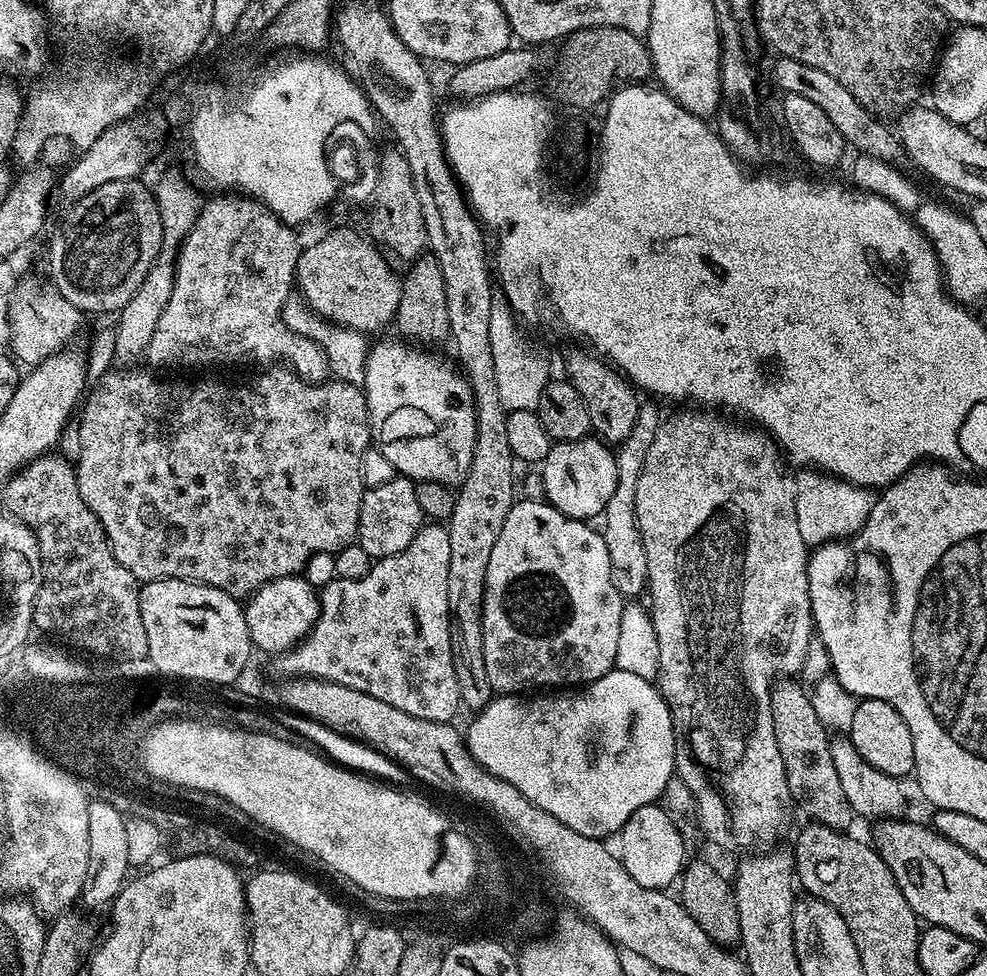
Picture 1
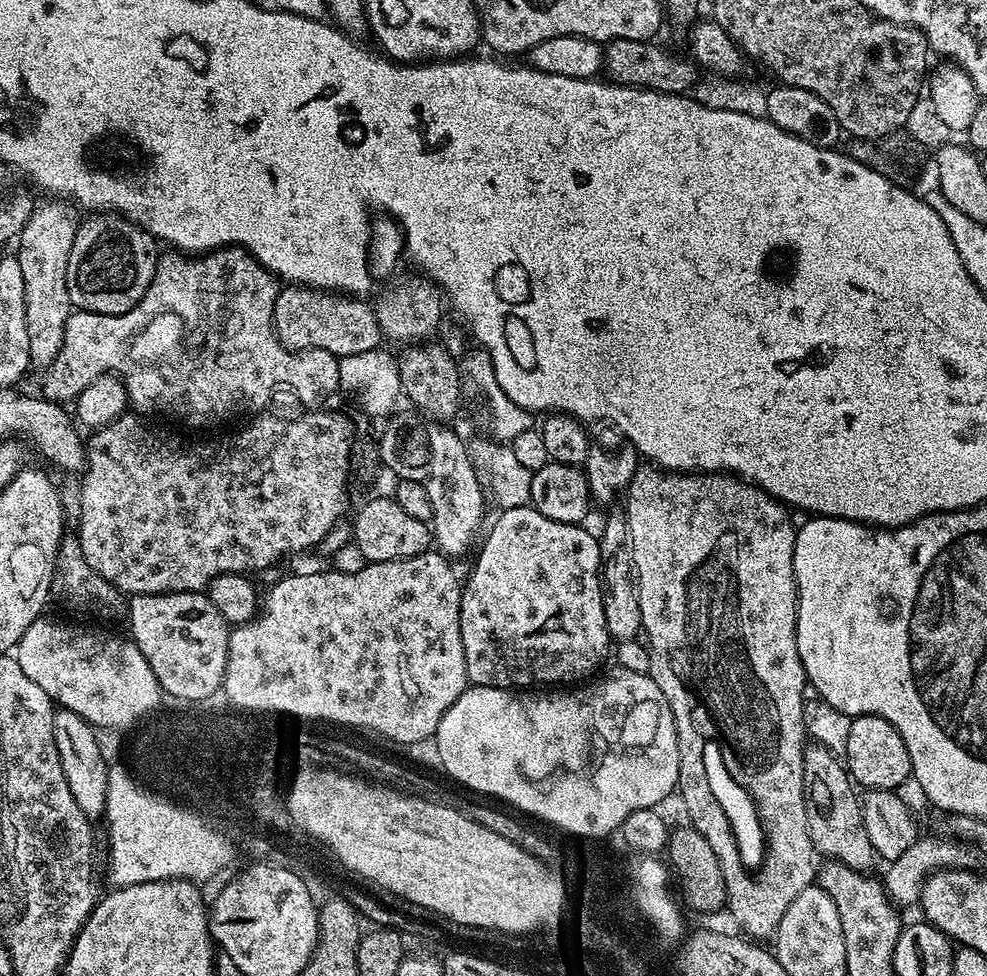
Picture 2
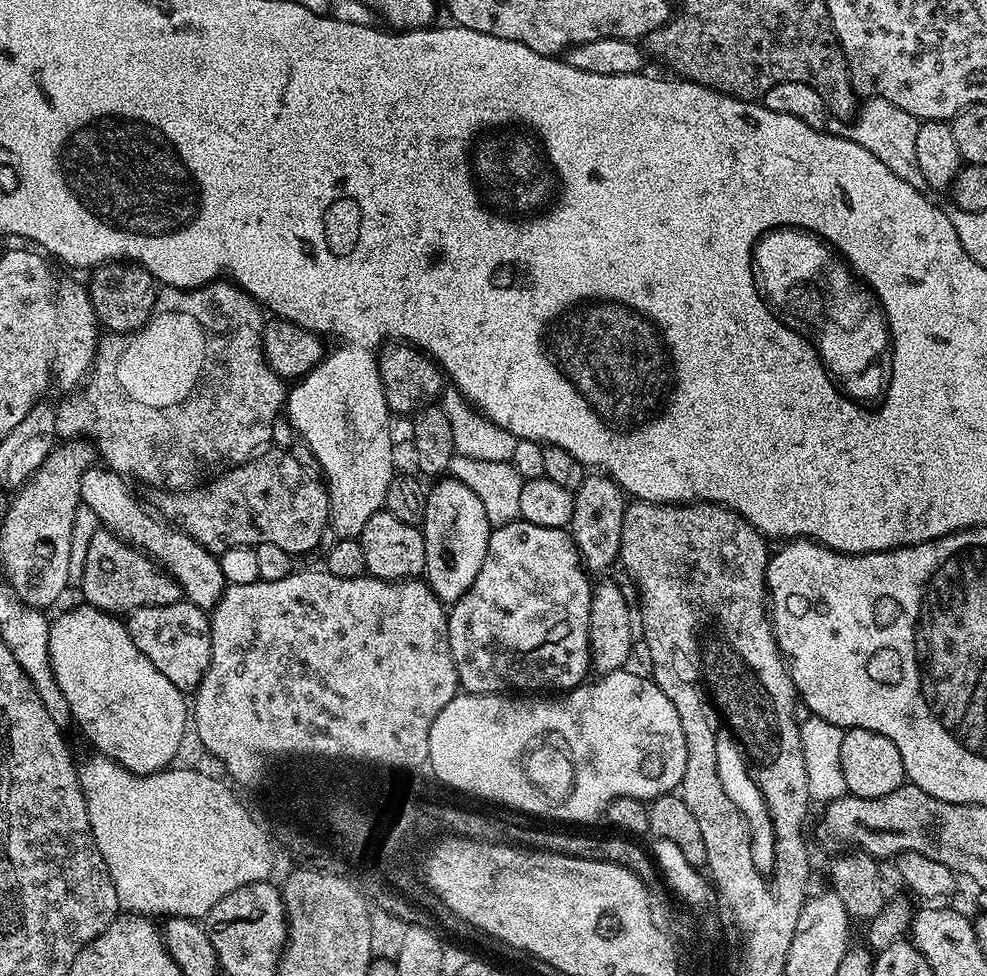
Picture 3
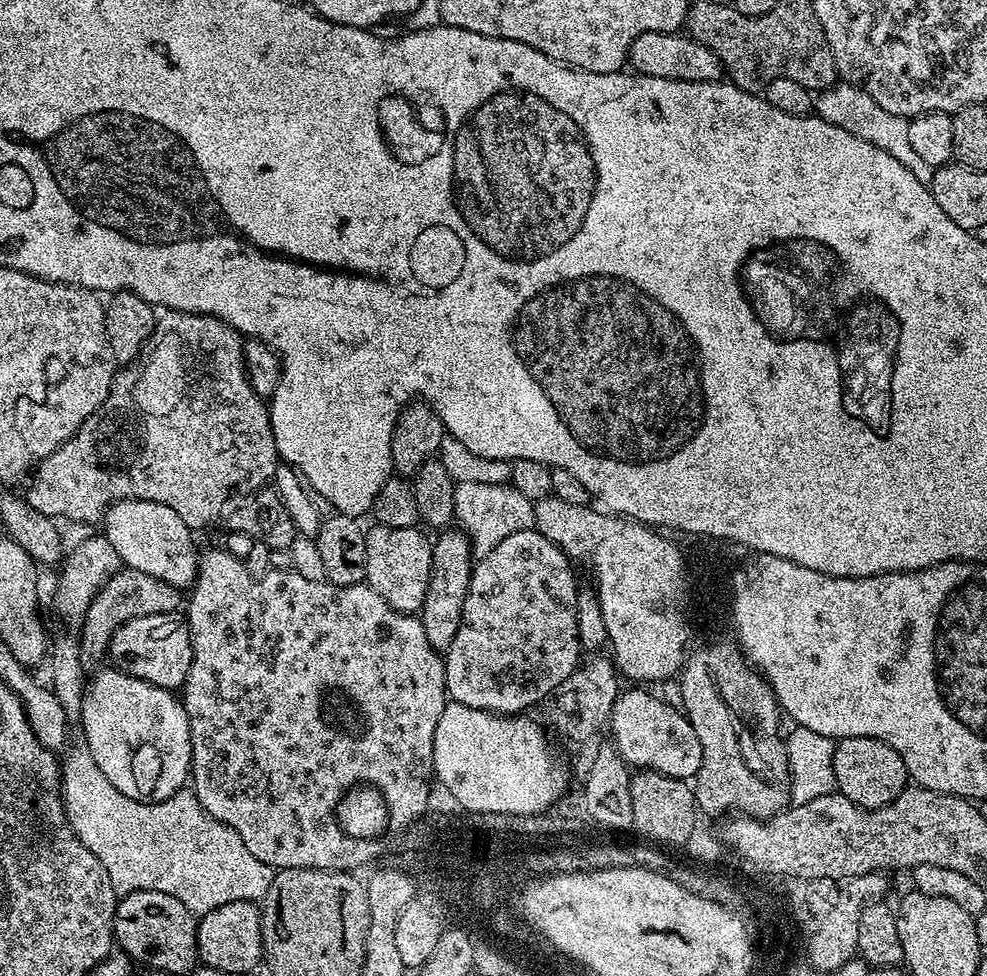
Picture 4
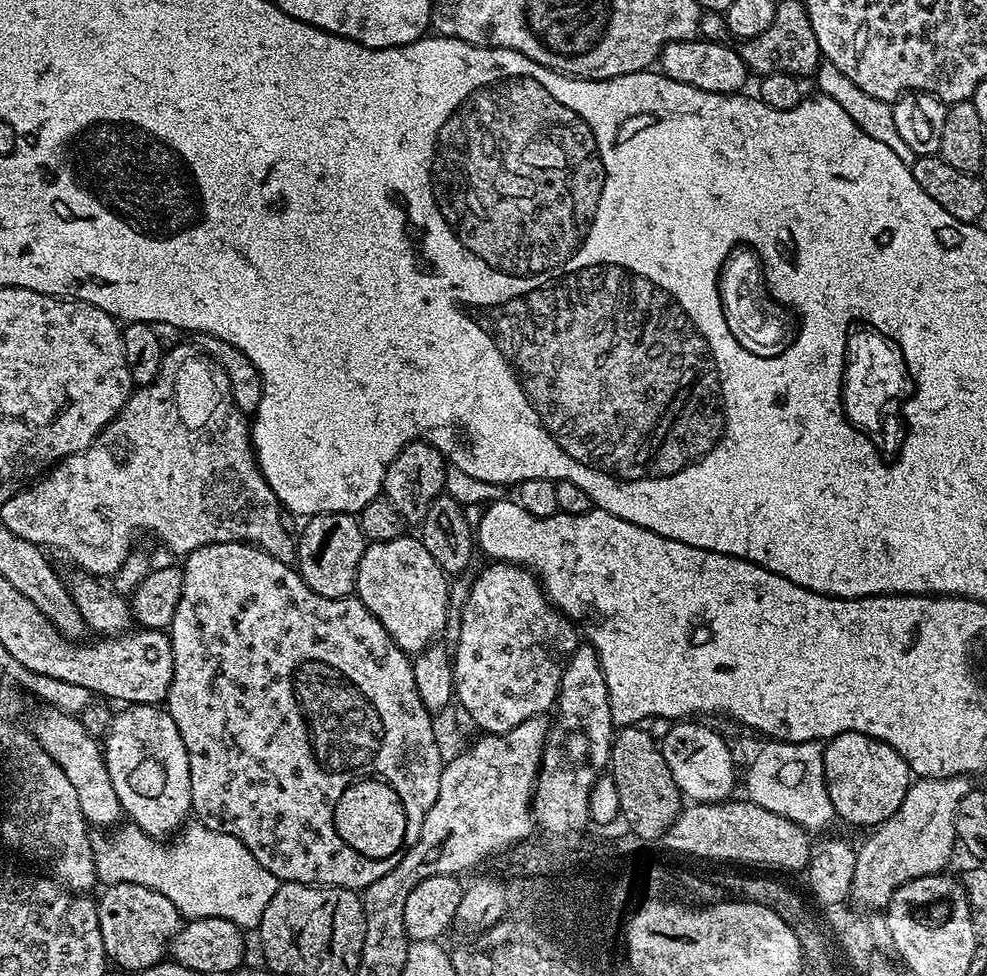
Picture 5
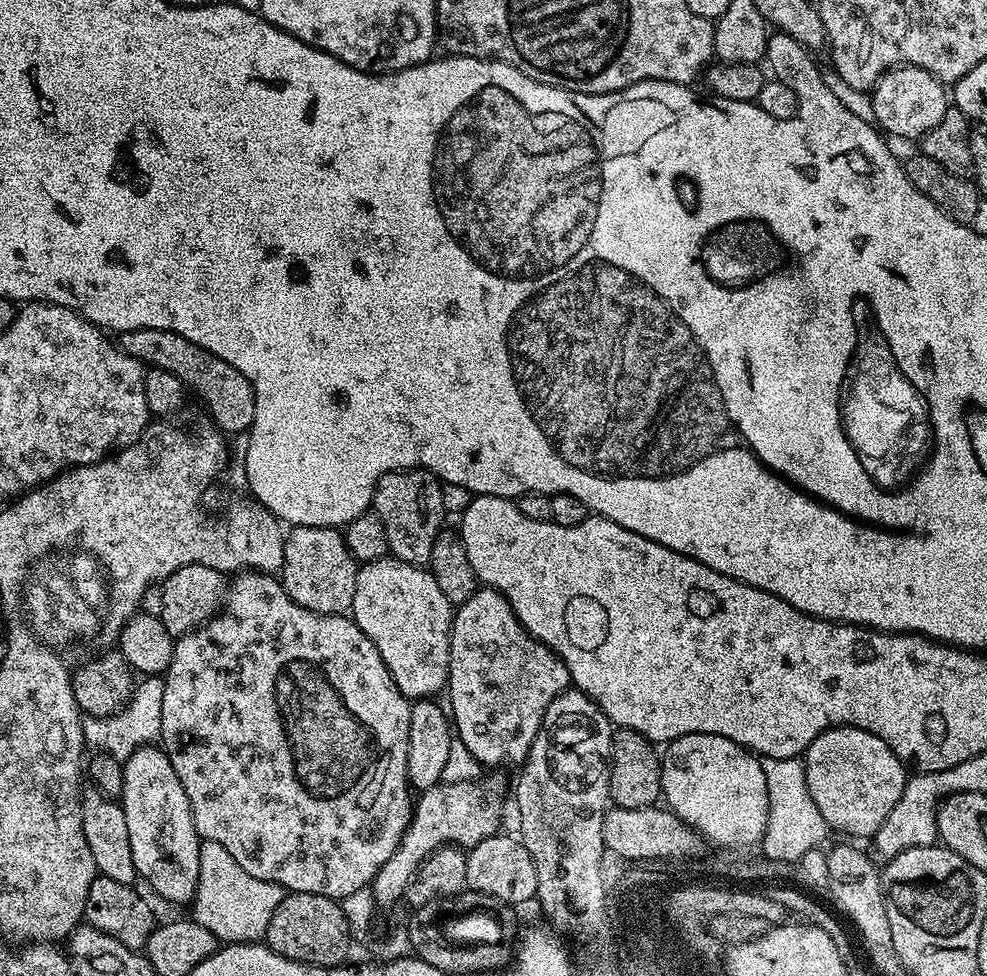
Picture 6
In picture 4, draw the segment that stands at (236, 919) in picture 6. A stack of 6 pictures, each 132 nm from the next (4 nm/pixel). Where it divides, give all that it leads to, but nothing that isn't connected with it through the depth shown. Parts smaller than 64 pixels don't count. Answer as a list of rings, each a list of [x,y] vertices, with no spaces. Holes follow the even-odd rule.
[[[74,744],[62,758],[64,809],[74,834],[106,866],[117,894],[158,890],[178,898],[182,906],[197,914],[218,910],[226,902],[263,901],[274,869],[258,862],[234,829],[215,820],[200,805],[195,791],[178,791],[157,804],[126,798],[98,770],[87,744]]]

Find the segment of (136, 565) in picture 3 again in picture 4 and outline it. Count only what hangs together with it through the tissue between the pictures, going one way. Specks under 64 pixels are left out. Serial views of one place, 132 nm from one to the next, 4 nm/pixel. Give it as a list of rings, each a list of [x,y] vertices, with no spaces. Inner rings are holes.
[[[121,567],[100,588],[100,593],[92,599],[84,615],[84,623],[79,629],[80,645],[88,656],[96,656],[96,652],[107,652],[108,642],[112,634],[117,632],[126,622],[134,618],[146,618],[146,614],[166,614],[176,612],[182,604],[181,589],[161,584],[158,578],[150,578],[150,574],[142,574],[142,570]]]

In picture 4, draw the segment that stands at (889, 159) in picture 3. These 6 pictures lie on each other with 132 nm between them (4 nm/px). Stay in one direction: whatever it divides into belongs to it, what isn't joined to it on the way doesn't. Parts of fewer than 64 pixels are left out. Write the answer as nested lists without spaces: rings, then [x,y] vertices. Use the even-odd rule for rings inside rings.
[[[839,81],[830,88],[824,89],[813,101],[815,115],[823,118],[840,128],[841,132],[854,134],[856,140],[866,141],[872,148],[882,149],[886,154],[903,166],[922,186],[931,183],[932,170],[922,162],[910,145],[909,119],[904,116],[891,114],[882,109],[874,98],[860,87],[850,84],[848,81]]]

